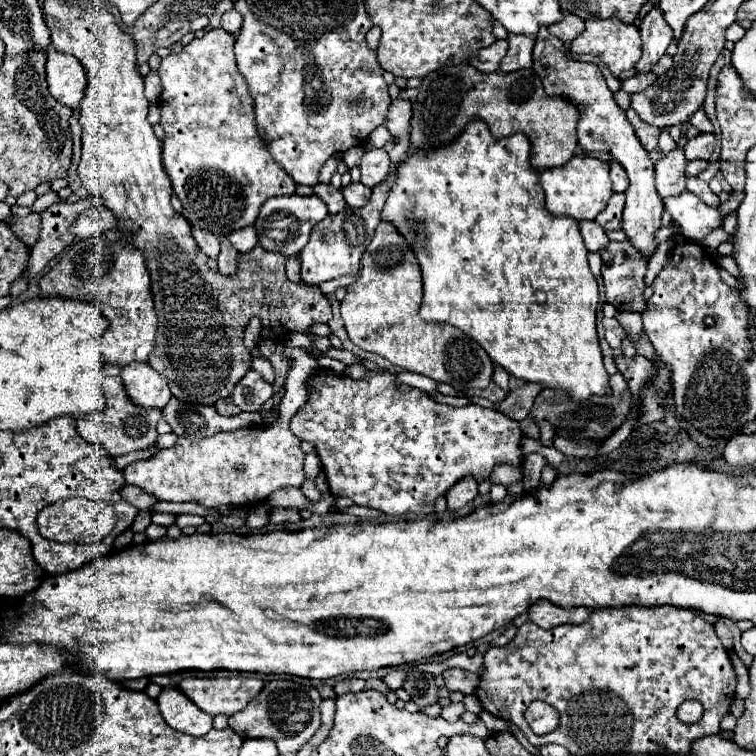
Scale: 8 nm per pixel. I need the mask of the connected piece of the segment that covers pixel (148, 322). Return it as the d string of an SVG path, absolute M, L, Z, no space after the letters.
M103 235L83 239L67 247L61 261L41 277L39 289L43 299L65 297L75 301L91 301L101 309L109 321L107 331L99 339L99 351L105 363L125 367L133 361L147 361L155 345L157 315L141 251L131 245L123 247L117 241L107 241Z

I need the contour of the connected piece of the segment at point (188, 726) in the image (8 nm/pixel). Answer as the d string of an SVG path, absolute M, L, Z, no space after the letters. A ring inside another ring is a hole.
M165 687L157 697L159 711L163 719L177 731L201 737L213 727L213 717L197 709L179 689Z

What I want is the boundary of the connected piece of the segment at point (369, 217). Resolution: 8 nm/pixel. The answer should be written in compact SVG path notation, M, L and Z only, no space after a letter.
M397 161L395 163L395 173L391 173L383 183L373 187L373 195L371 195L371 199L369 199L369 203L365 207L359 207L359 209L347 207L339 215L327 215L321 223L317 223L317 227L313 227L309 243L299 253L301 277L303 277L303 281L307 285L319 285L319 283L329 281L329 279L359 273L359 269L361 269L359 261L361 261L363 251L367 249L367 237L371 241L373 233L375 233L375 227L381 223L381 211L383 211L385 199L389 195L387 191L391 189L391 183L395 183L397 169L401 167L401 163L403 161Z

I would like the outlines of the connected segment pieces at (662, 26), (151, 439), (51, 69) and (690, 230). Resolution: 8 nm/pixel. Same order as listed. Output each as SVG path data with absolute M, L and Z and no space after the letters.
M653 7L641 21L641 39L643 39L643 57L635 65L639 73L649 73L651 67L665 55L667 47L675 41L673 29L665 23L661 9Z
M105 377L103 379L103 395L105 395L105 409L77 419L79 435L85 441L105 447L111 457L127 455L131 451L151 449L159 437L155 427L157 427L157 421L161 419L161 411L159 409L141 409L141 407L133 405L129 401L119 377Z
M49 45L47 47L47 85L49 85L49 93L57 101L61 101L71 109L77 109L87 87L87 75L83 65L73 55L59 53Z
M683 191L683 195L663 199L663 209L673 217L673 223L681 227L685 241L703 243L703 239L721 225L721 215L717 209L707 207L693 193Z

